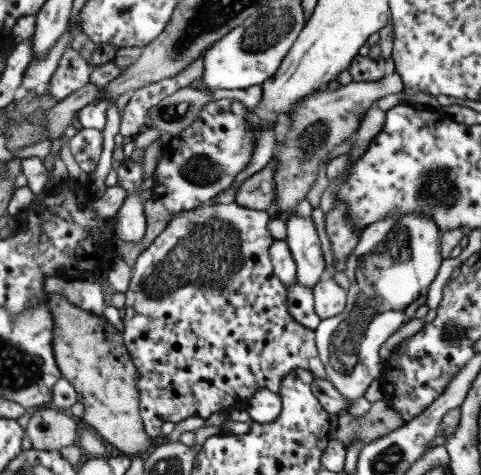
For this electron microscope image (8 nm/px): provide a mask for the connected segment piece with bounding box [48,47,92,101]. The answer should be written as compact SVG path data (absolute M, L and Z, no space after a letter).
M66 48L58 68L48 82L48 92L56 101L62 101L89 82L91 71L91 66L77 51Z

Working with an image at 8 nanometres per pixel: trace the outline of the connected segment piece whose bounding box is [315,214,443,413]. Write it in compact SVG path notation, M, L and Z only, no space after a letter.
M388 214L386 218L366 227L360 234L360 241L346 258L345 274L350 280L350 288L347 290L345 310L332 318L326 318L315 331L319 358L327 371L326 380L332 382L338 393L342 393L348 401L348 408L342 413L348 412L352 402L363 396L372 381L379 379L383 368L378 356L379 348L401 326L414 319L420 306L426 305L428 288L434 282L442 260L441 231L434 220L422 214Z

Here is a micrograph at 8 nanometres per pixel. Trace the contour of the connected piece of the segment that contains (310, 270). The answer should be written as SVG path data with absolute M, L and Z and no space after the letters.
M293 213L286 222L286 240L297 264L300 286L314 288L324 275L326 260L312 218Z

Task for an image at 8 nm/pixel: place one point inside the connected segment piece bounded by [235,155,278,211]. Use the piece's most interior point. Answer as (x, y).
(257, 192)

